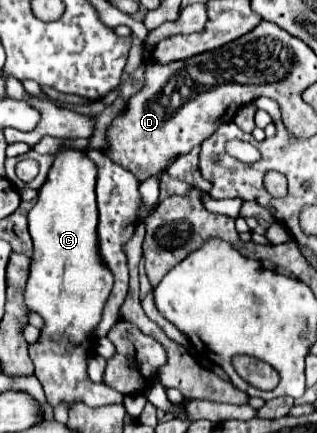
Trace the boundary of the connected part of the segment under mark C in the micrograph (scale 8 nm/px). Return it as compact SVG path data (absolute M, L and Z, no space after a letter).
M60 149L54 155L52 167L48 171L48 179L38 191L38 201L28 213L28 227L30 237L34 241L34 257L30 267L30 279L26 283L26 305L42 315L44 329L40 331L40 339L30 345L30 359L36 367L36 377L40 379L46 399L52 407L58 403L66 403L68 407L74 401L82 401L90 407L102 407L102 405L122 405L122 395L110 387L96 385L90 381L86 373L88 365L88 351L92 349L90 337L94 327L100 323L102 307L112 291L112 273L104 267L100 253L98 253L98 209L96 209L96 167L94 161L88 159L84 151L78 149Z

